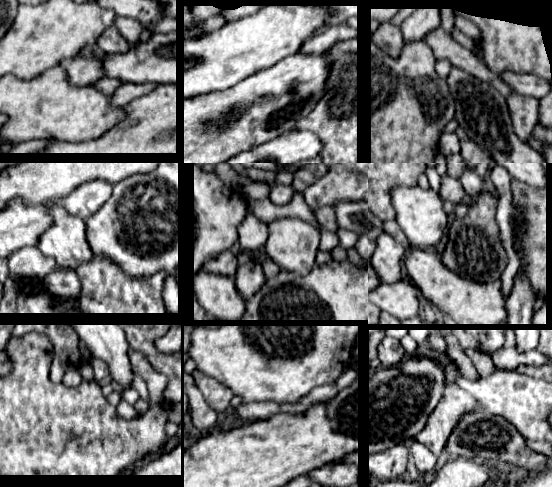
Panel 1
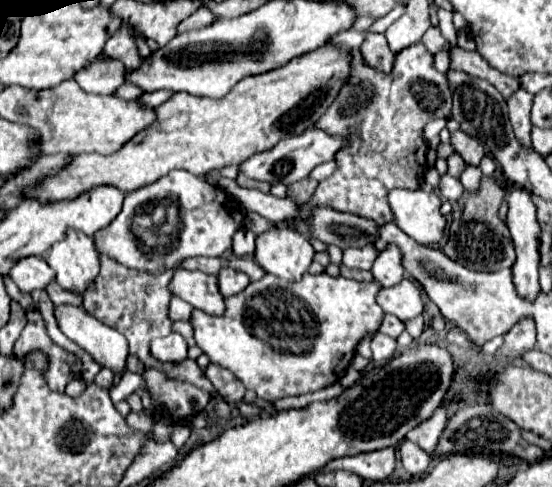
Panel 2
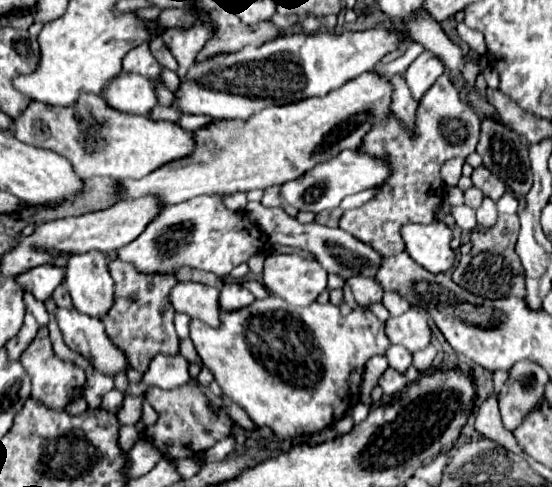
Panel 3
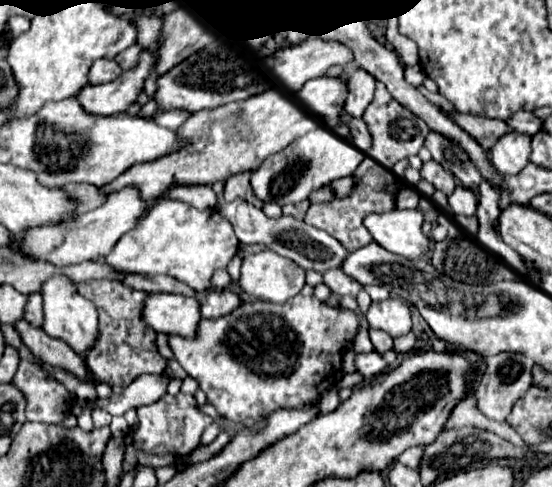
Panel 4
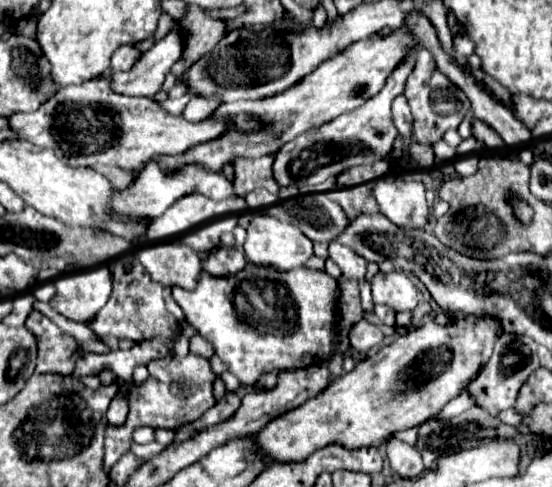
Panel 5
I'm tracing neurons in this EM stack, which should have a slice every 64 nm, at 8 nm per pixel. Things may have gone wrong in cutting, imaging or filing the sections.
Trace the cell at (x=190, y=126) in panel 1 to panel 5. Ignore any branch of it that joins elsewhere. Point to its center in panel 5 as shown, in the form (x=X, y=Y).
(x=341, y=84)

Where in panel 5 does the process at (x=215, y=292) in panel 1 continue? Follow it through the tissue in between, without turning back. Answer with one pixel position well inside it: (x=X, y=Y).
(x=167, y=264)

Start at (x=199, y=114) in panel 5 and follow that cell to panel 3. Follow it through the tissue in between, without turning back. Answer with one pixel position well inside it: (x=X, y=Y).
(x=194, y=123)

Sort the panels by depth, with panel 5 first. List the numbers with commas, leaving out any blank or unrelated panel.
5, 4, 3, 2, 1

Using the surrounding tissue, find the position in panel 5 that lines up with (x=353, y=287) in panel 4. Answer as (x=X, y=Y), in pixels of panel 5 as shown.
(x=360, y=259)

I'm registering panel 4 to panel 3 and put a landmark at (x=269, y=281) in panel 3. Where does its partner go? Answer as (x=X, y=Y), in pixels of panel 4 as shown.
(x=249, y=284)

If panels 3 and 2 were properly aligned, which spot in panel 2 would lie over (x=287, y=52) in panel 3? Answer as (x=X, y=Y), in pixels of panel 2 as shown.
(x=265, y=23)

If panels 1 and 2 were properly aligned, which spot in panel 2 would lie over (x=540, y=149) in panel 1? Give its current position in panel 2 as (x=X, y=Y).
(x=533, y=141)

